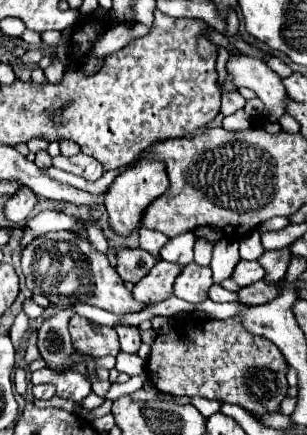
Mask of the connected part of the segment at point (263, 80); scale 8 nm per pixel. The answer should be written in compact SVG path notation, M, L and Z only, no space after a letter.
M230 54L226 62L226 70L232 76L232 82L236 88L252 88L258 98L266 106L266 114L280 118L284 114L286 104L286 90L282 86L282 80L276 72L272 72L264 60L244 56L244 54Z

